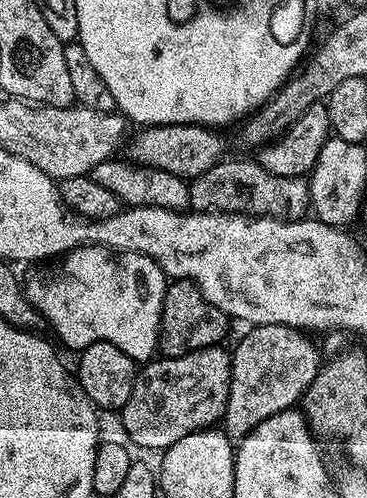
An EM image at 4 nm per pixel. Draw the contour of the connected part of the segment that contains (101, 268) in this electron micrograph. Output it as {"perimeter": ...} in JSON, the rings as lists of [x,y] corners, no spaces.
{"perimeter":[[[77,246],[54,265],[43,265],[46,266],[43,270],[36,271],[24,282],[24,293],[46,318],[47,327],[58,333],[59,343],[62,341],[73,352],[81,352],[93,342],[116,344],[116,348],[120,348],[120,352],[127,354],[136,364],[145,364],[155,357],[168,279],[151,258],[131,250],[115,253],[107,246]]]}

